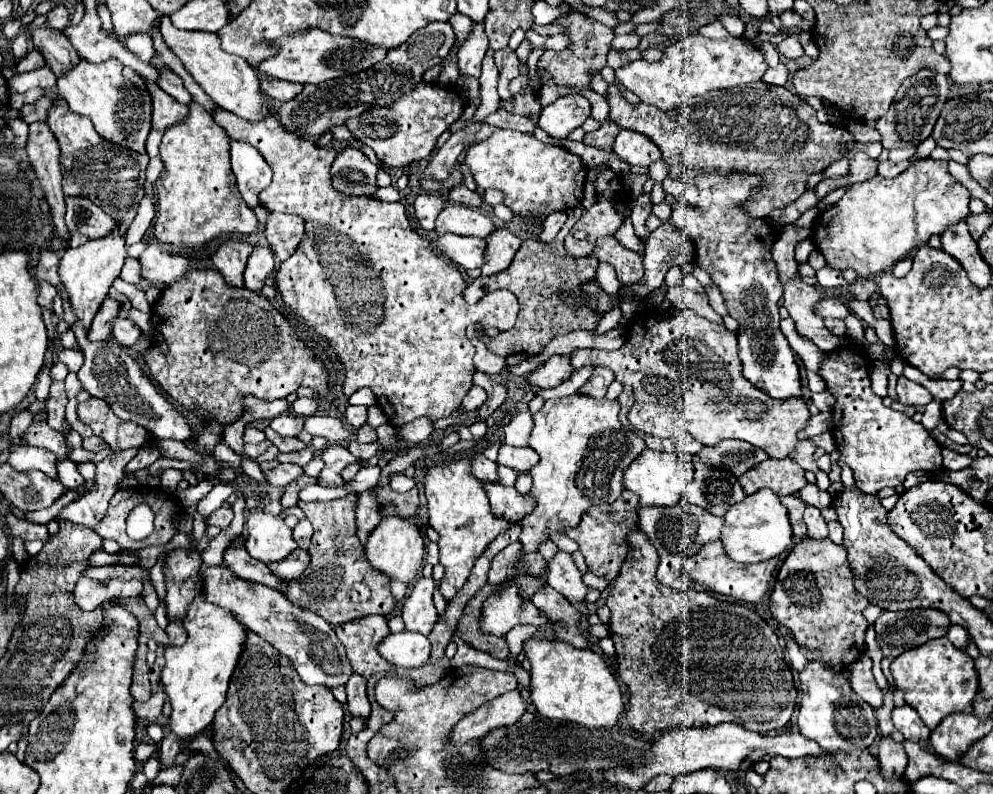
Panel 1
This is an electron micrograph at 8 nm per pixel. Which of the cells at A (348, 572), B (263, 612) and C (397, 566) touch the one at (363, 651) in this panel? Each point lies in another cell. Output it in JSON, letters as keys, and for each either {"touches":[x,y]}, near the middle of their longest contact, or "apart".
{"A":{"touches":[361,617]},"B":{"touches":[344,649]},"C":"apart"}

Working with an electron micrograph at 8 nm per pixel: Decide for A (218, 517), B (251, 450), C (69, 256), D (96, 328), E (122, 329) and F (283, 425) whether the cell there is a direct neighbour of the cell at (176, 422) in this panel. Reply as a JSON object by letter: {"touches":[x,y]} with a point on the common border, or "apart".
{"A":"apart","B":"apart","C":{"touches":[82,324]},"D":{"touches":[95,341]},"E":{"touches":[118,342]},"F":"apart"}

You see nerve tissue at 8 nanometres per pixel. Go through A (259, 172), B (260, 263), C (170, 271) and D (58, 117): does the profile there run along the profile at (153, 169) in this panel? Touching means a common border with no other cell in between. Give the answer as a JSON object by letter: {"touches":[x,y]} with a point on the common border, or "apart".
{"A":"apart","B":"apart","C":"apart","D":{"touches":[146,166]}}

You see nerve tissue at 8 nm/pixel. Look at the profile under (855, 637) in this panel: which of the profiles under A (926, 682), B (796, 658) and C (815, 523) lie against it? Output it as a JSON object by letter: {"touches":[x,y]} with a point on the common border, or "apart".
{"A":"apart","B":{"touches":[795,640]},"C":{"touches":[816,539]}}

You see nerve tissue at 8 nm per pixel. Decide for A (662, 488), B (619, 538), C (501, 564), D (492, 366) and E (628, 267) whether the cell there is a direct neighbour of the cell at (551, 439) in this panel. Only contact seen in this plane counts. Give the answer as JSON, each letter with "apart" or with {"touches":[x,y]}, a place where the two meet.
{"A":{"touches":[628,466]},"B":{"touches":[591,507]},"C":{"touches":[521,547]},"D":"apart","E":"apart"}

